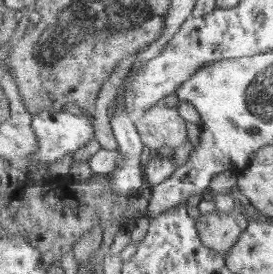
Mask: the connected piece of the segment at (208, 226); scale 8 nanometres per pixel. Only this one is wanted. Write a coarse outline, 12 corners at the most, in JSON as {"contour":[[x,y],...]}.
{"contour":[[238,207],[196,221],[204,245],[225,256],[252,222]]}

